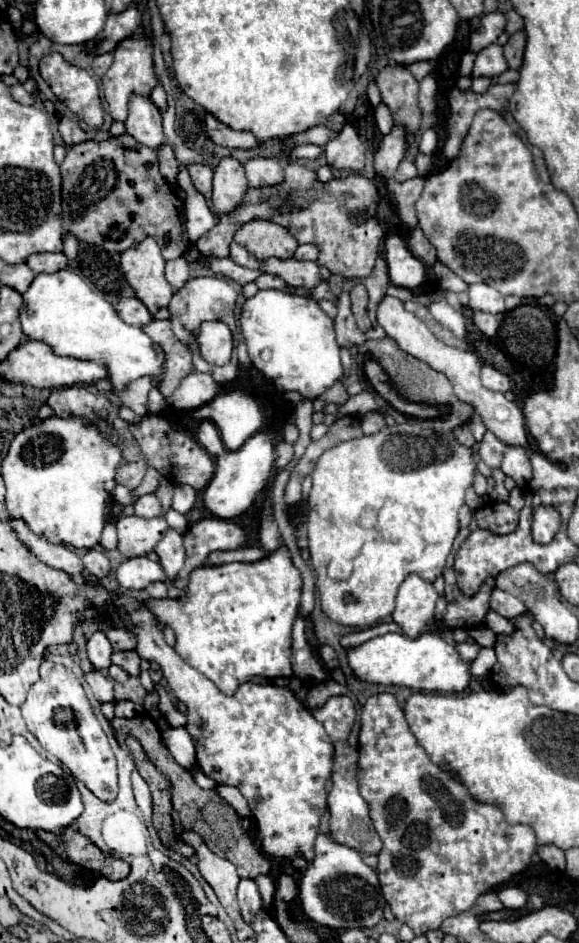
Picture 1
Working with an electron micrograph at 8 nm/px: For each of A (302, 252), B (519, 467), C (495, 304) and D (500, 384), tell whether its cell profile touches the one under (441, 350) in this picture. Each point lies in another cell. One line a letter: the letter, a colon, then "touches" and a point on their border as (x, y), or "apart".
A: apart
B: touches (517, 444)
C: apart
D: touches (485, 386)

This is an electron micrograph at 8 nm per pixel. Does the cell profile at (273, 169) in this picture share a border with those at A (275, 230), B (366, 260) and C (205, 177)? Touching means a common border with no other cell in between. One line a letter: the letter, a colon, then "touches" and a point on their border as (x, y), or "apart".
A: apart
B: touches (271, 185)
C: apart

